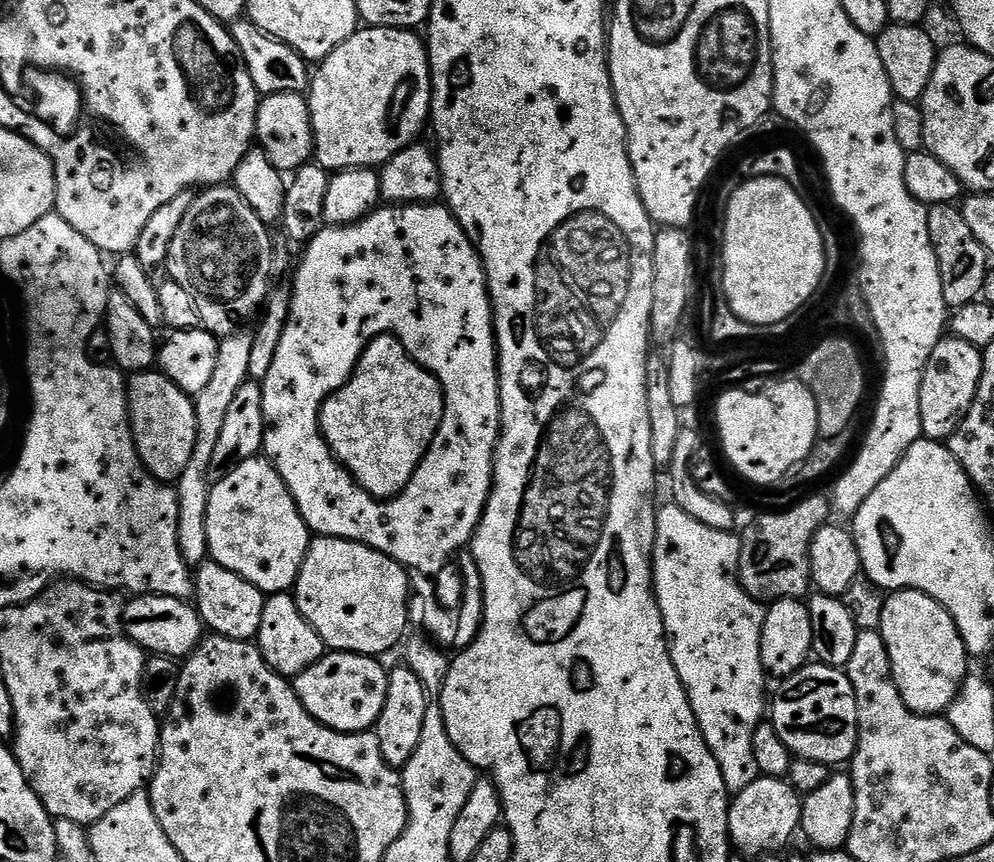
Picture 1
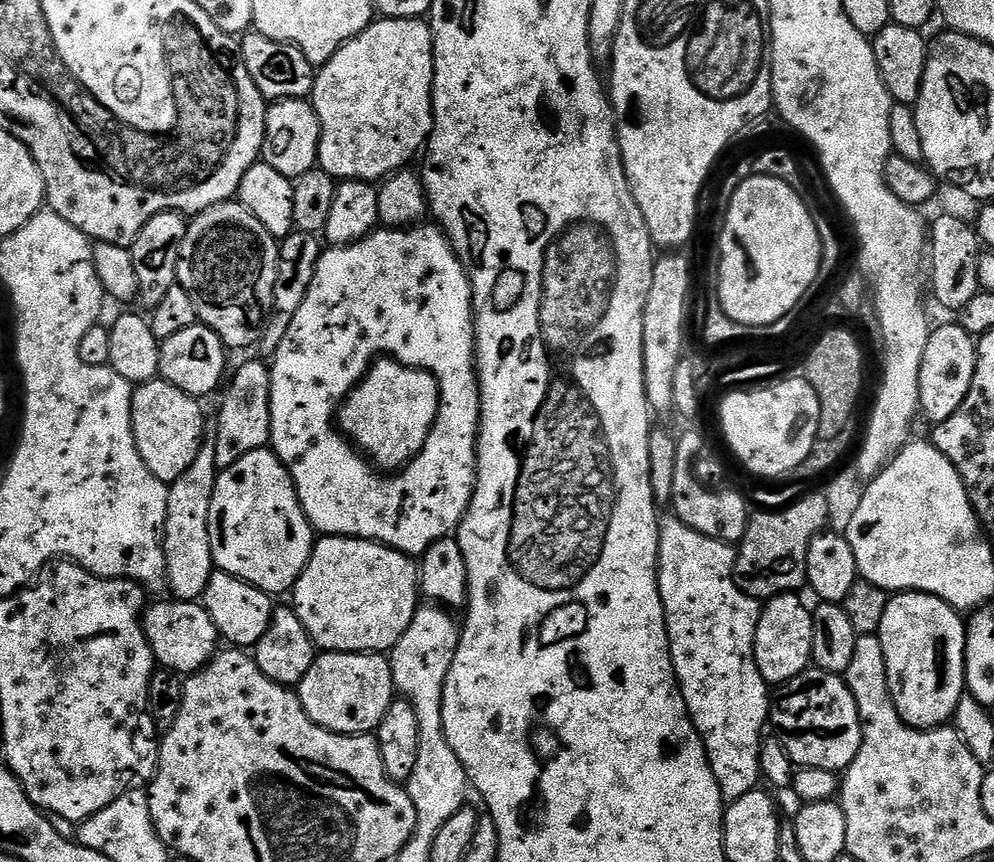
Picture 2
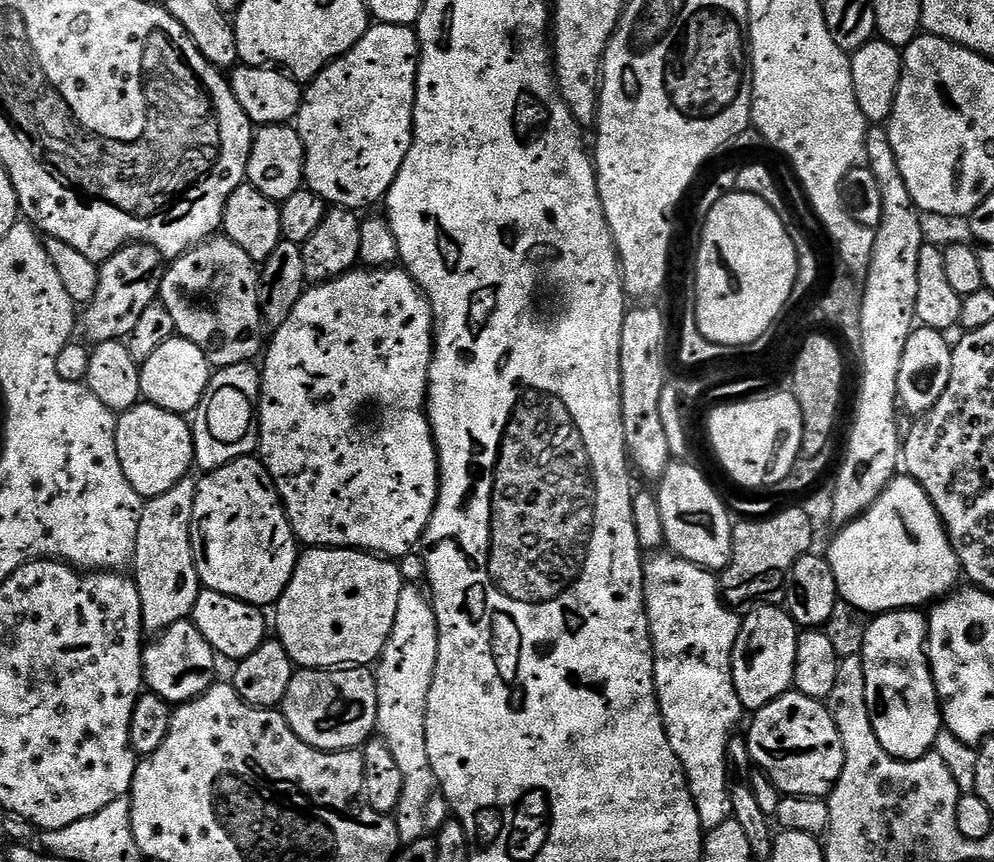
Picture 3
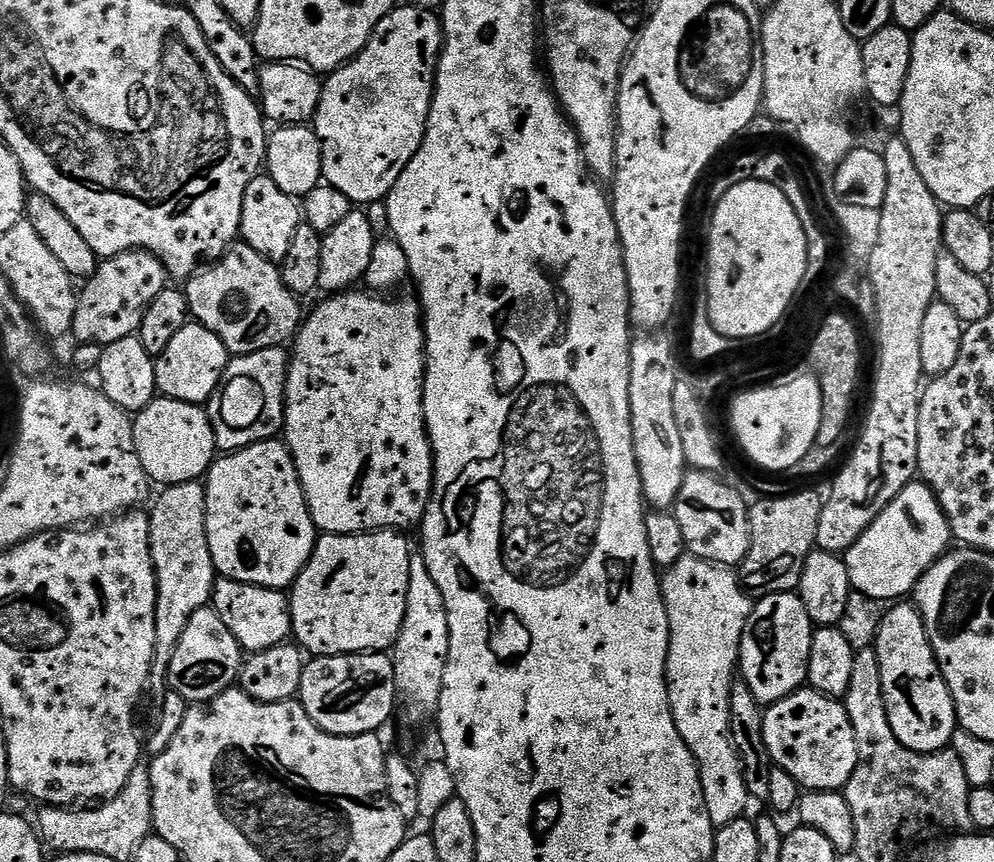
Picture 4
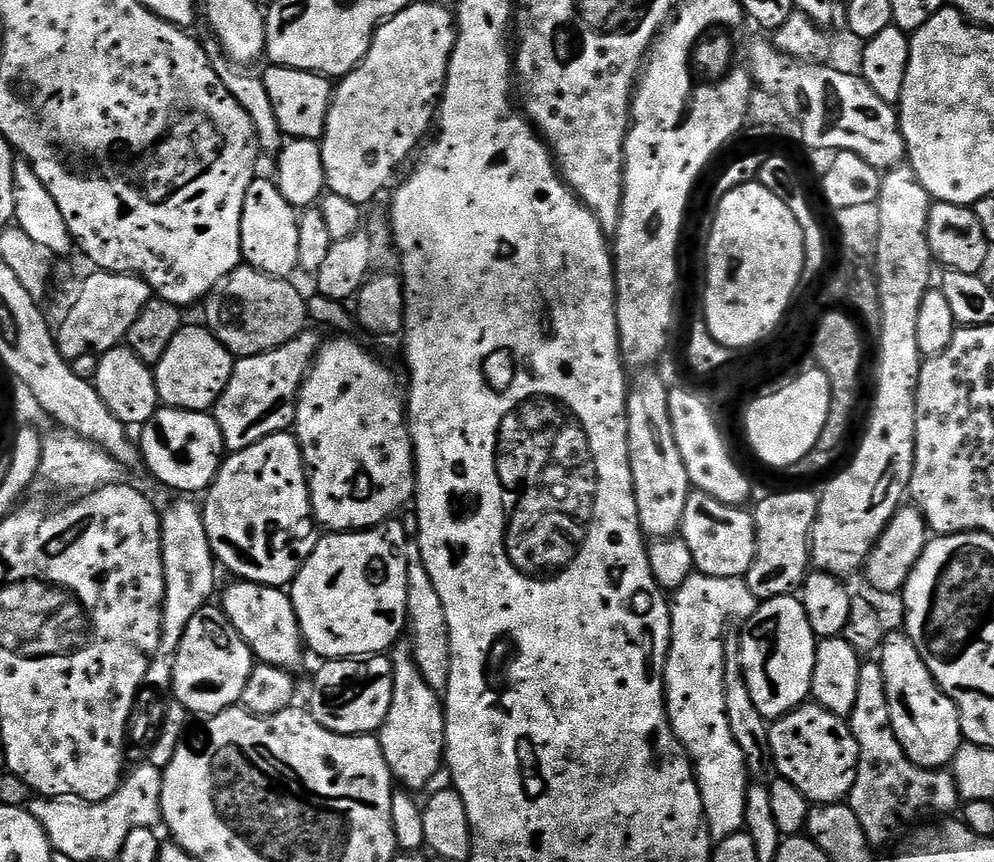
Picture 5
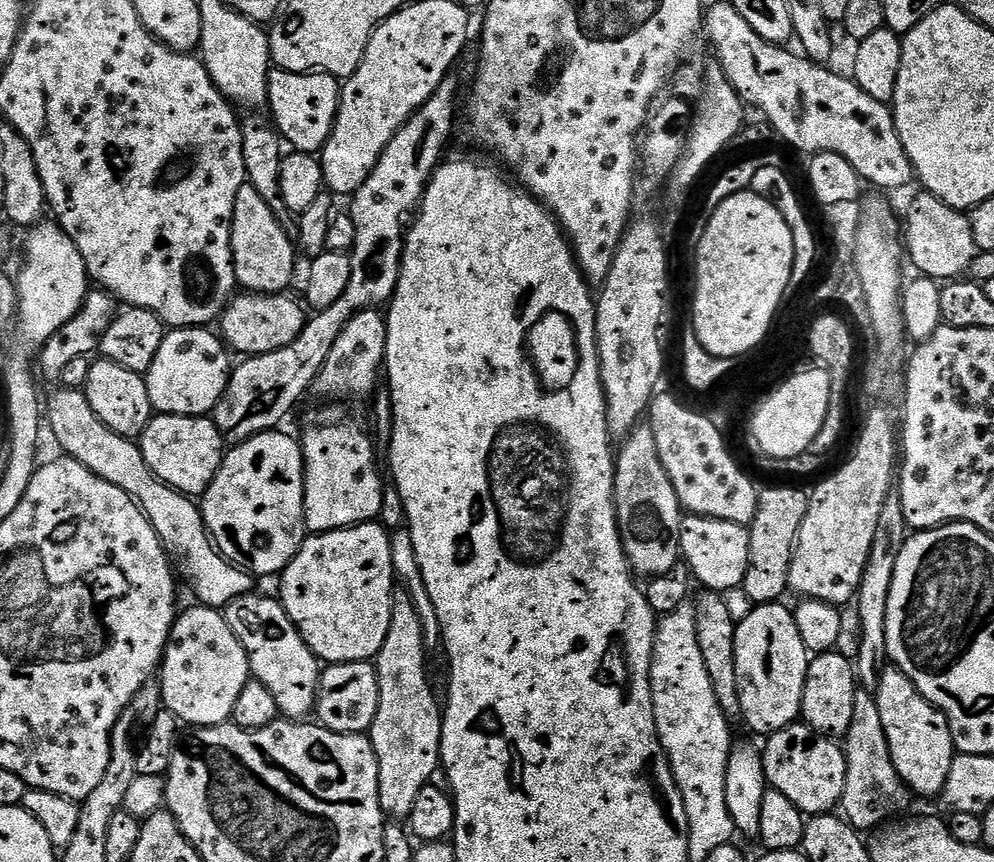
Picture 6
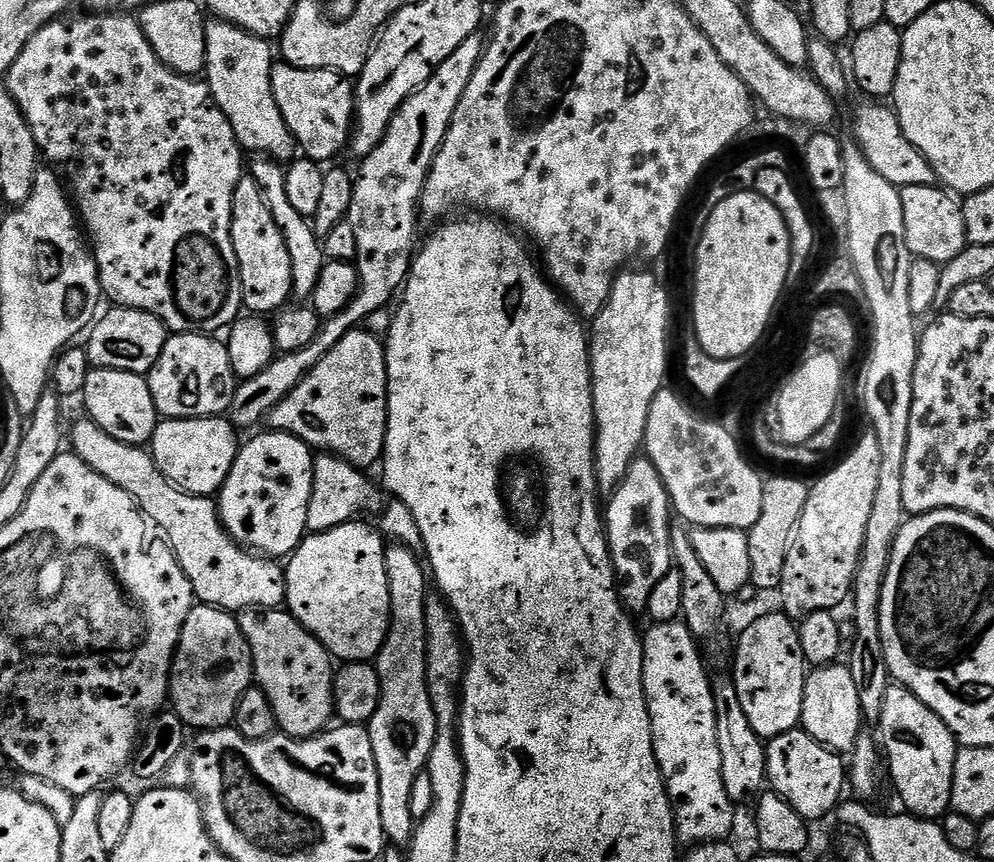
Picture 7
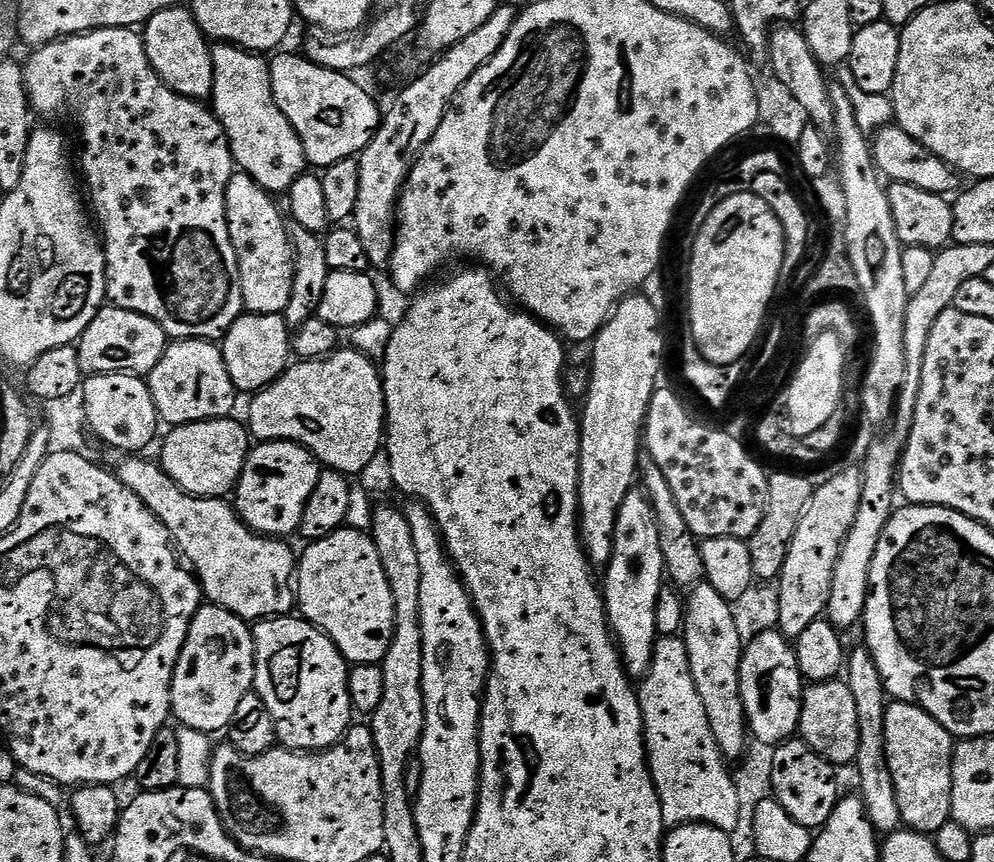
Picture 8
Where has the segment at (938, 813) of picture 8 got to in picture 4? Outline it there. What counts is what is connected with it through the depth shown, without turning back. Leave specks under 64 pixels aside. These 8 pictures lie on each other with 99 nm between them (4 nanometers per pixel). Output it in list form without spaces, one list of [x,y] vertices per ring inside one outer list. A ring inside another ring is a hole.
[[[908,602],[897,603],[883,613],[874,645],[882,670],[882,698],[890,718],[890,730],[910,750],[942,752],[951,745],[952,736],[958,730],[956,703],[930,646],[923,616],[911,603],[904,603]]]

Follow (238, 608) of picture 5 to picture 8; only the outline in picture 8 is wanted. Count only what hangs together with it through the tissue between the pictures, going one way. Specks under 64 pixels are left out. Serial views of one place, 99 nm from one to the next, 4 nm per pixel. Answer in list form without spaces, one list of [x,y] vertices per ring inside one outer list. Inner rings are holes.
[[[289,614],[264,618],[252,628],[256,640],[254,690],[276,721],[276,738],[285,749],[319,754],[340,743],[353,723],[348,689],[350,665],[330,637],[307,620],[294,617]]]

